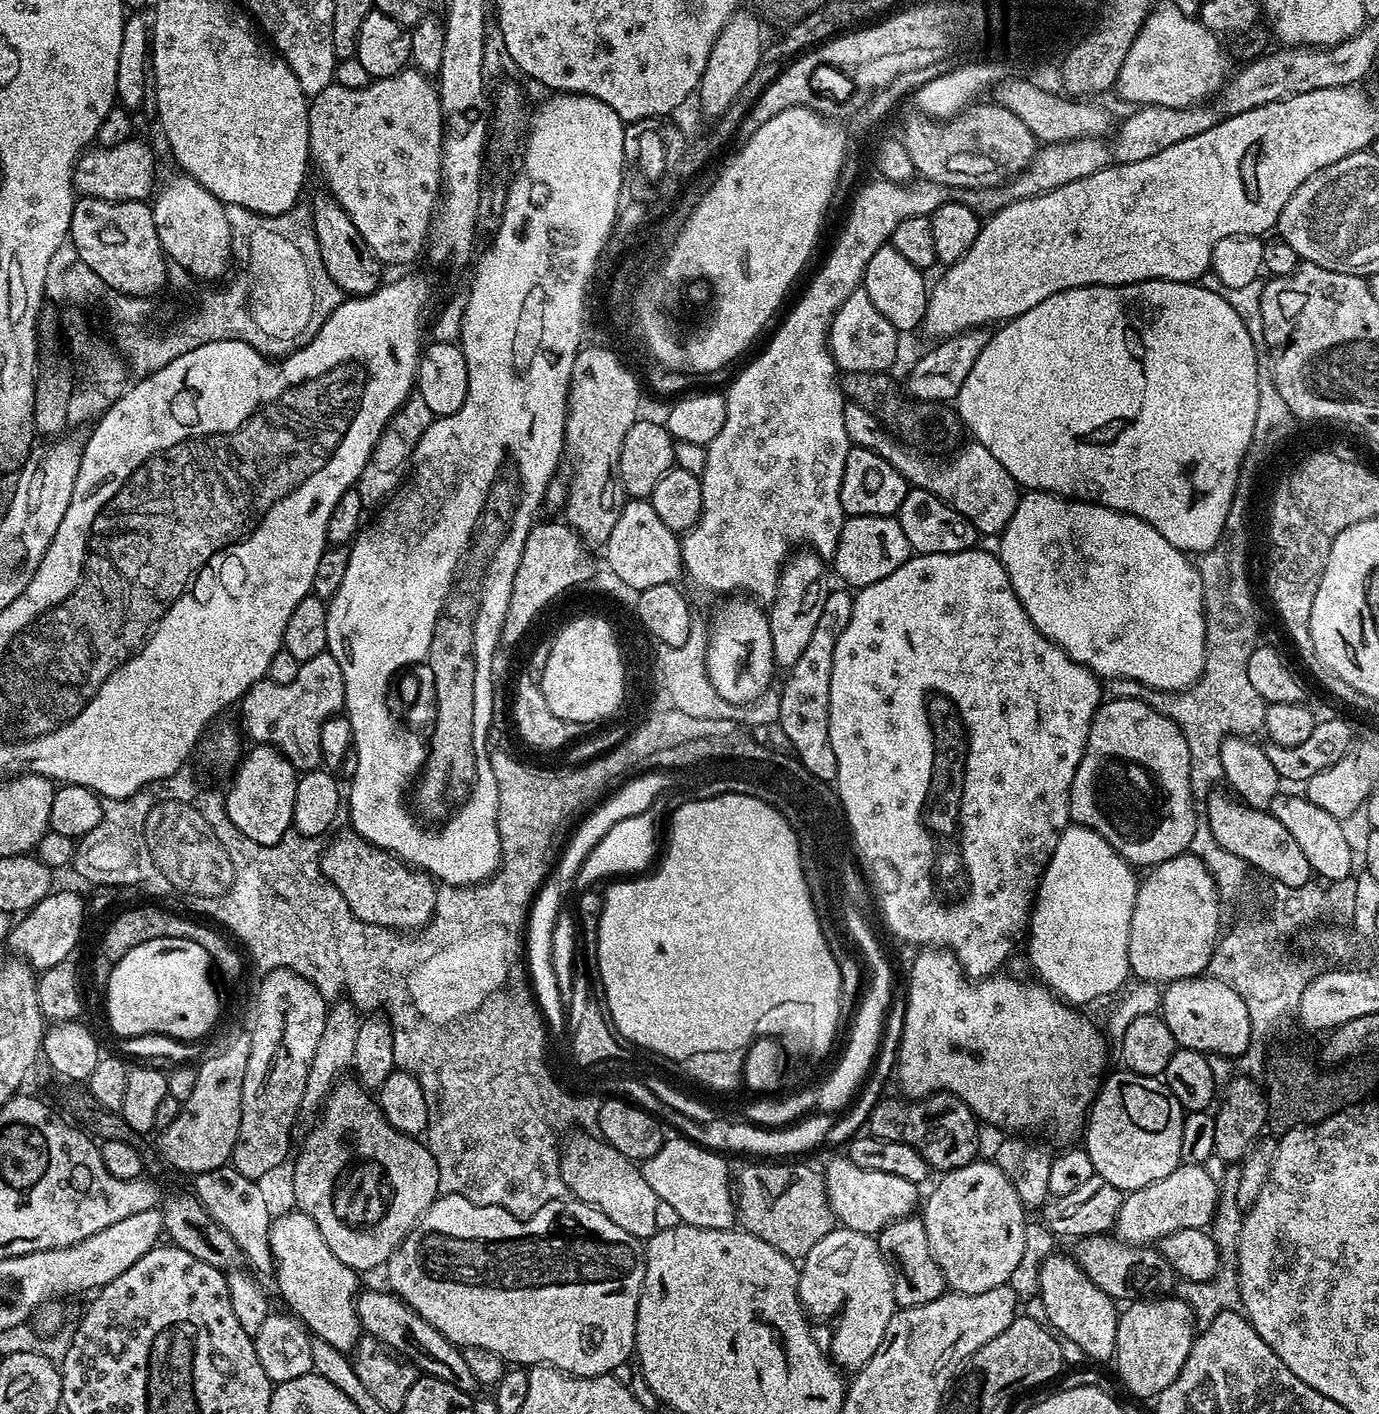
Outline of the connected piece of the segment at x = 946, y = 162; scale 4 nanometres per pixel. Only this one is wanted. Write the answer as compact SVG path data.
M976 102L952 121L917 118L904 128L902 139L923 179L949 190L999 188L1028 167L1038 151L1036 136L999 102Z

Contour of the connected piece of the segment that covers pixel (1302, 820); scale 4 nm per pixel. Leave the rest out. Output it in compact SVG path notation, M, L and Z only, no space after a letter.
M1284 790L1276 792L1266 810L1290 831L1317 877L1322 876L1321 879L1325 881L1349 877L1353 873L1352 848L1343 829L1343 823L1332 814L1327 814L1320 806L1315 806L1307 797L1300 794L1292 796L1286 792Z

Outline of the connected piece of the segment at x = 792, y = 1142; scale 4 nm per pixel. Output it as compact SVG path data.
M668 1110L666 1116L683 1132L685 1137L698 1143L711 1151L727 1152L730 1149L734 1152L746 1152L756 1154L758 1158L790 1158L792 1154L802 1154L818 1144L827 1141L828 1134L835 1123L831 1113L813 1113L785 1127L762 1127L744 1120L729 1123L723 1118L714 1119L711 1122L697 1123L686 1116Z

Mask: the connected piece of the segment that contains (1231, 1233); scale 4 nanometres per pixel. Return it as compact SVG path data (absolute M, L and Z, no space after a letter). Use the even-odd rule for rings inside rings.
M1228 1166L1223 1170L1225 1171L1224 1177L1221 1175L1218 1180L1216 1215L1212 1217L1210 1225L1210 1231L1218 1248L1222 1267L1212 1279L1206 1282L1190 1282L1181 1279L1174 1288L1175 1295L1190 1305L1197 1321L1200 1322L1213 1320L1218 1318L1218 1314L1240 1308L1240 1283L1238 1282L1238 1270L1236 1269L1236 1247L1238 1246L1238 1238L1242 1234L1245 1209L1238 1206L1239 1167Z

